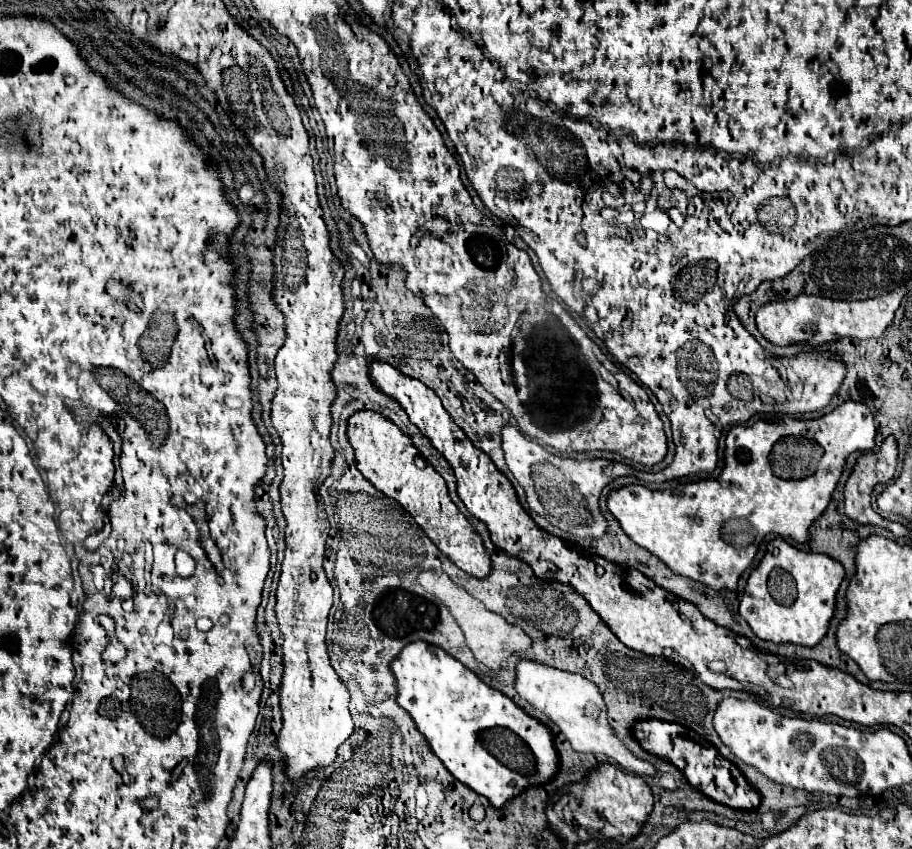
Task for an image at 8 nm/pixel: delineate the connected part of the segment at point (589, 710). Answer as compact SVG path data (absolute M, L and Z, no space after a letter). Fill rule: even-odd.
M521 659L517 663L515 689L523 699L527 699L533 707L543 711L547 717L551 717L551 721L555 721L559 725L561 733L567 737L567 741L571 743L571 747L575 751L607 755L621 769L635 773L635 775L651 775L651 777L657 775L657 769L651 763L635 757L623 745L623 741L619 741L619 737L613 733L613 729L607 721L607 705L595 683L591 683L585 677L575 675L575 673L565 673L565 671L545 667L541 663L535 663L529 659Z

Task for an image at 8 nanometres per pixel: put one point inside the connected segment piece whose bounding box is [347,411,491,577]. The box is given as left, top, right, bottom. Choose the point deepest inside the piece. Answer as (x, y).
(385, 455)

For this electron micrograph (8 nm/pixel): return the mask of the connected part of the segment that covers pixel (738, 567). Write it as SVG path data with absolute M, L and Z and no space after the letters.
M845 401L843 405L835 407L831 413L823 415L821 419L813 419L813 421L783 417L781 421L757 421L755 425L735 425L727 433L727 441L725 441L725 445L727 445L727 449L725 449L725 467L723 467L723 471L721 471L721 475L717 479L699 479L699 481L693 481L693 483L683 483L679 489L663 489L663 491L651 491L651 489L647 489L643 485L627 485L623 489L613 491L609 495L609 499L607 499L607 505L609 505L609 511L615 515L615 519L621 523L621 529L637 545L641 545L643 549L653 553L657 559L661 559L675 575L699 581L699 583L703 583L703 585L707 585L711 589L717 589L717 591L735 591L741 573L751 565L751 561L753 561L753 557L755 557L755 553L759 549L759 543L769 533L779 535L779 537L789 537L789 539L799 541L799 543L805 543L809 539L809 529L823 515L823 511L827 509L827 505L831 501L831 493L835 491L835 487L839 483L839 477L843 473L847 457L851 453L855 453L855 451L861 451L861 453L871 451L875 447L875 435L877 435L877 429L873 425L871 411L867 409L867 405L855 403L855 401Z

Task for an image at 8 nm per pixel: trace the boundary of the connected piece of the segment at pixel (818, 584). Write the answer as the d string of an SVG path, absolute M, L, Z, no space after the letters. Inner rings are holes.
M773 539L767 545L763 561L749 575L739 613L763 641L815 647L827 635L829 621L835 613L835 597L843 579L845 569L839 561L831 561L831 557L819 553L805 553L783 539Z

